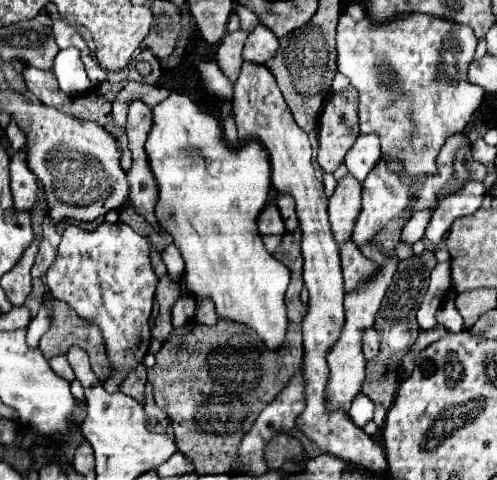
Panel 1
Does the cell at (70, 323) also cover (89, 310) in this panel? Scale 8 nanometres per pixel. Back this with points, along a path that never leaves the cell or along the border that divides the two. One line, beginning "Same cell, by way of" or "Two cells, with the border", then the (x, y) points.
Two cells, with the border (50, 297), (66, 302), (80, 318), (87, 320), (94, 328), (99, 329), (101, 332), (106, 356), (111, 364), (110, 377), (106, 381), (102, 381)

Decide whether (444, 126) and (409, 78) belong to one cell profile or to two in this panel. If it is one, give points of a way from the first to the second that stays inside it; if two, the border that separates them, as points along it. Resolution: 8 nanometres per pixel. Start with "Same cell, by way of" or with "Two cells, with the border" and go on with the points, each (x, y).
Same cell, by way of (443, 127)

